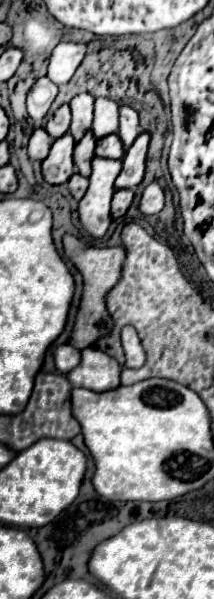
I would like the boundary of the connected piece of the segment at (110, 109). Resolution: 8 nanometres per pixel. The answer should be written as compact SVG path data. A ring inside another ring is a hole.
M98 99L92 125L92 133L96 135L96 139L118 133L118 127L120 127L120 105L112 99Z

